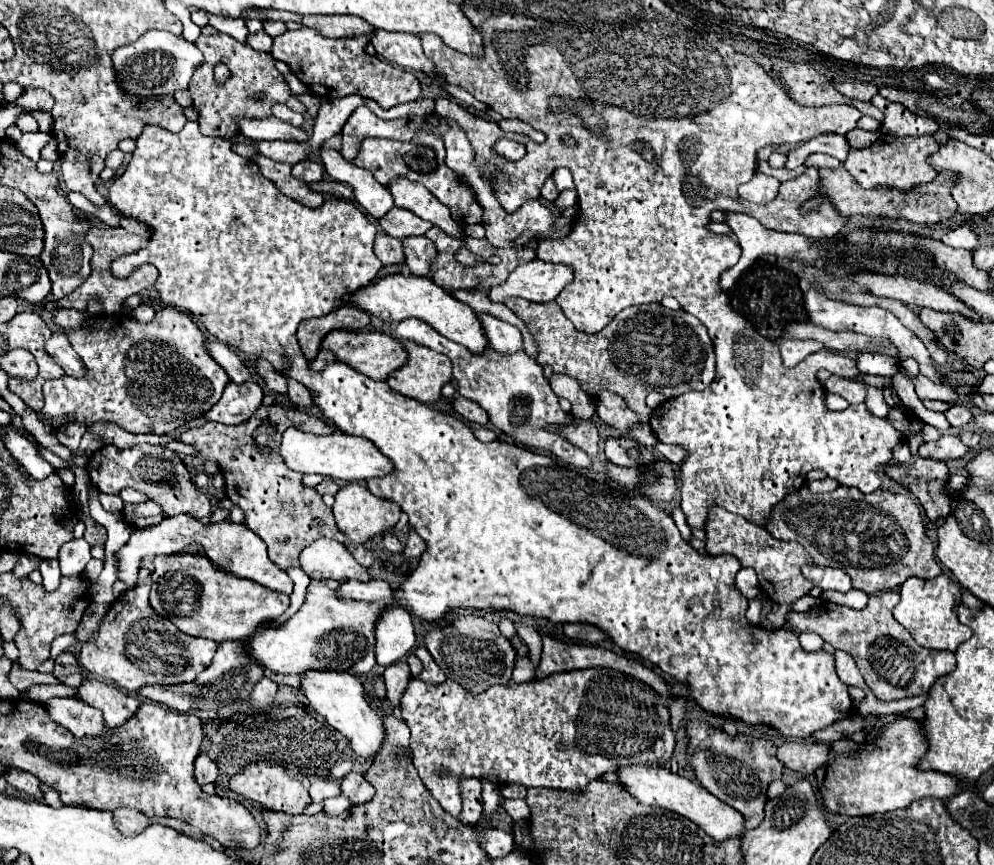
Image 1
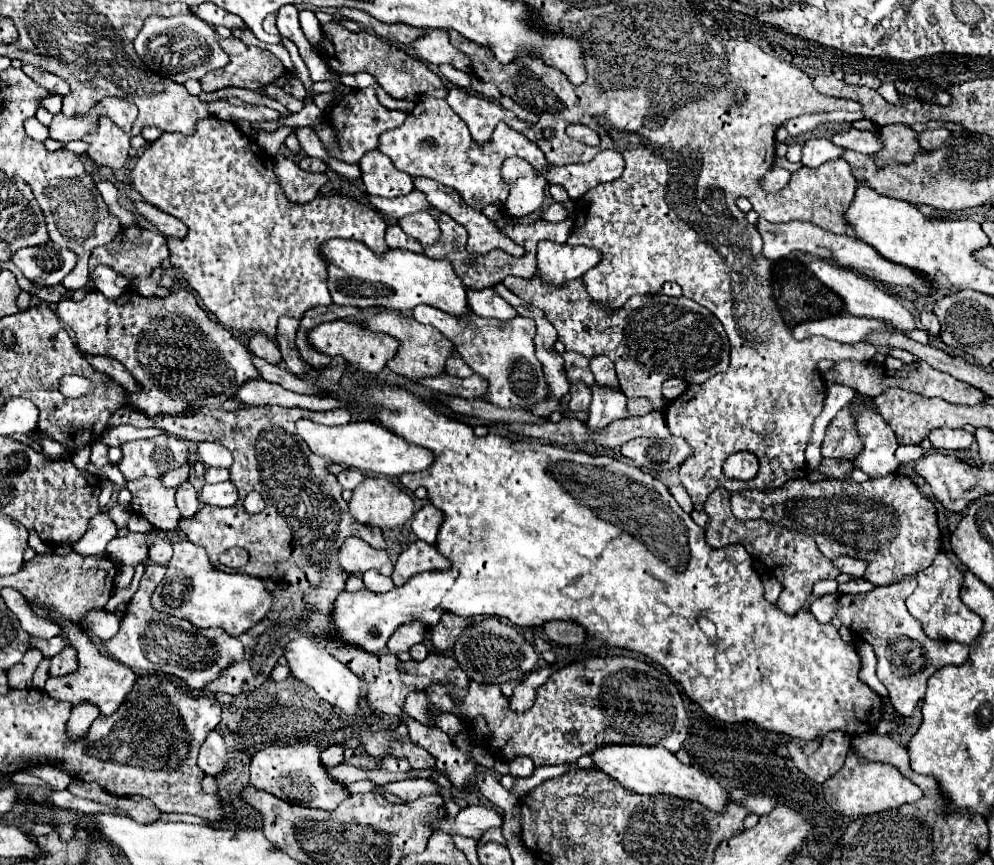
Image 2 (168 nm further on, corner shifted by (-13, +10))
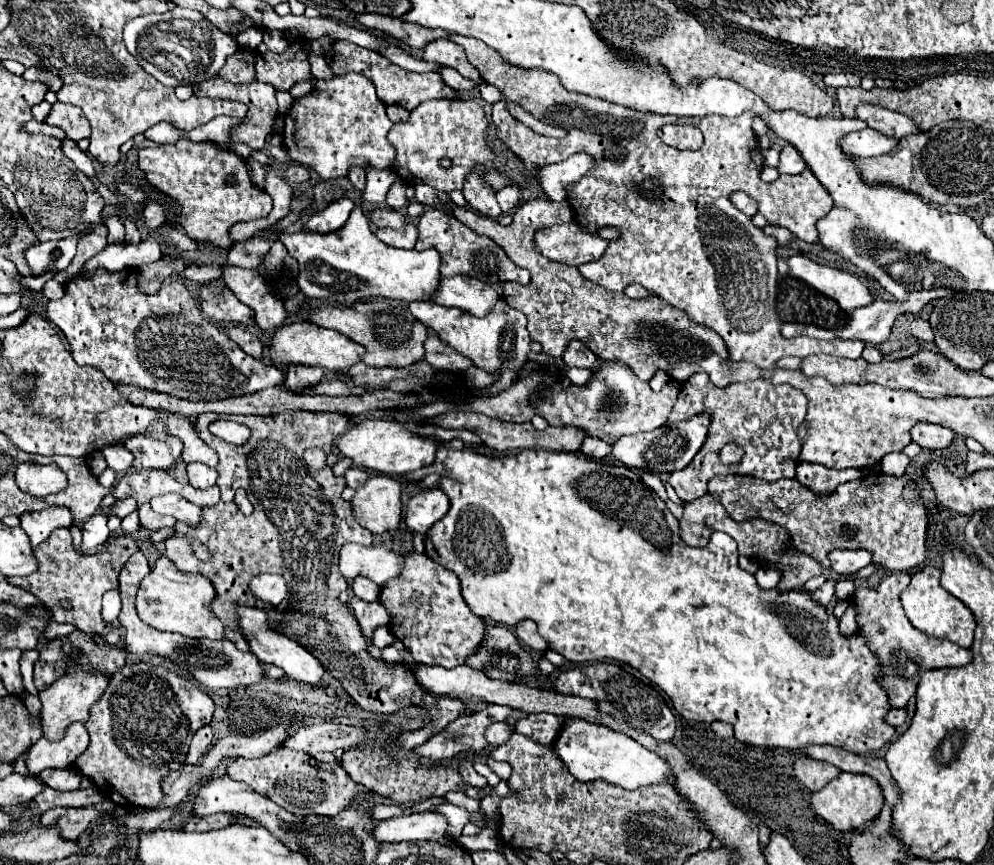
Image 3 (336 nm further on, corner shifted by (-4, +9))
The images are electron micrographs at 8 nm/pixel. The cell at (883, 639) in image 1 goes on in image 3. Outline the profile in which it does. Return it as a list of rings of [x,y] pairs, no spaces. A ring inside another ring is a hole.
[[[894,571],[880,581],[876,589],[856,589],[852,601],[858,607],[858,629],[868,639],[870,649],[874,649],[882,661],[882,683],[888,687],[892,707],[906,707],[910,697],[916,693],[920,675],[928,669],[944,667],[962,667],[972,661],[972,651],[962,649],[948,639],[930,637],[908,621],[900,605],[900,593],[908,587],[910,575],[904,571]]]

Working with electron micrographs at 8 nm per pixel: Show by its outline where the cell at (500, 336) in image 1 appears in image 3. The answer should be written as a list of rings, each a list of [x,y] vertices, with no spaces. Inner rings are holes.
[[[454,275],[442,277],[434,297],[430,299],[438,305],[458,307],[462,311],[474,313],[476,317],[482,317],[494,307],[494,303],[498,301],[498,293],[482,281],[470,279],[466,275]]]

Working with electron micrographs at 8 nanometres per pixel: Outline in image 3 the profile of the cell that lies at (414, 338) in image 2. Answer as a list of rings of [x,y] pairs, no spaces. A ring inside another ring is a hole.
[[[372,299],[364,303],[356,301],[354,305],[320,305],[310,309],[308,321],[326,329],[334,329],[362,345],[366,349],[362,361],[368,367],[408,367],[424,359],[422,345],[428,337],[428,329],[414,319],[414,315],[408,311],[408,303]]]

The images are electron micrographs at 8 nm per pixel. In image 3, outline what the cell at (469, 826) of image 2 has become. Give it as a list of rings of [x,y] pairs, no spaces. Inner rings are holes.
[[[434,811],[412,813],[402,817],[390,817],[378,821],[372,829],[372,837],[378,843],[398,843],[398,841],[420,841],[420,839],[440,839],[446,833],[446,817]]]

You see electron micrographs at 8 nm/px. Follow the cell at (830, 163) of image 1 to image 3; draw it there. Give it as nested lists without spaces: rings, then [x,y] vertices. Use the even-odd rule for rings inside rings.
[[[786,145],[780,153],[778,171],[788,173],[788,175],[798,175],[798,173],[802,173],[802,169],[806,169],[806,163],[802,161],[802,157],[798,157],[798,153],[792,145]]]

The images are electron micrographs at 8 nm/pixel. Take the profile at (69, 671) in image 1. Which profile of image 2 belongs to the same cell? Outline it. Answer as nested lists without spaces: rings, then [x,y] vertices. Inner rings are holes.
[[[67,644],[61,654],[51,658],[49,676],[65,676],[65,674],[71,674],[71,672],[73,672],[73,646]]]

